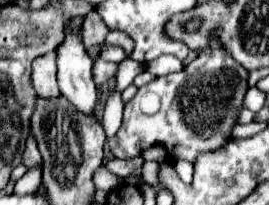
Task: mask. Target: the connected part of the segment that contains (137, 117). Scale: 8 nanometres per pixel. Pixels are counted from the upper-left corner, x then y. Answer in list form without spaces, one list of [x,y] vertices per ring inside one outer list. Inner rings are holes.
[[[211,40],[211,48],[197,54],[181,72],[155,78],[137,90],[125,104],[121,128],[107,140],[111,154],[119,159],[129,159],[137,156],[139,150],[147,150],[161,142],[167,148],[169,158],[195,162],[201,152],[221,148],[231,138],[231,128],[241,110],[247,92],[247,74],[249,72],[241,64]]]

